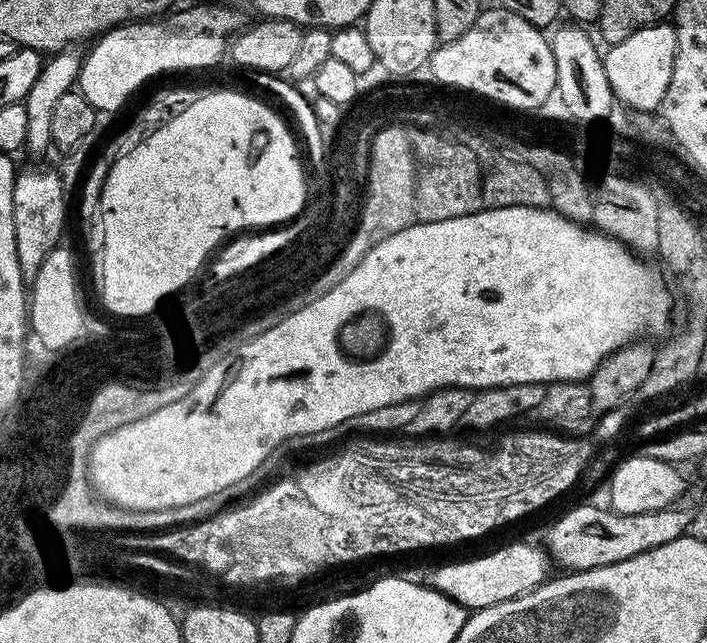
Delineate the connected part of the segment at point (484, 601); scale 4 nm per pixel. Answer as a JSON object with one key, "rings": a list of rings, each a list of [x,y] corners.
{"rings":[[[508,544],[505,548],[496,548],[493,552],[486,553],[485,556],[476,556],[473,560],[460,560],[457,564],[444,564],[441,568],[434,569],[430,584],[442,595],[457,600],[465,610],[475,610],[494,606],[498,602],[513,600],[524,592],[534,590],[549,579],[548,564],[550,565],[550,557],[543,547],[535,548],[532,544]]]}

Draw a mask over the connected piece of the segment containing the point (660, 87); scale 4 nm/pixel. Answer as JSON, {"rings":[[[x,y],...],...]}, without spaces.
{"rings":[[[665,22],[634,30],[630,38],[622,38],[622,42],[611,45],[607,51],[603,53],[603,61],[615,99],[621,105],[624,103],[633,108],[633,113],[655,113],[664,103],[666,86],[670,86],[670,73],[674,71],[675,27]]]}

